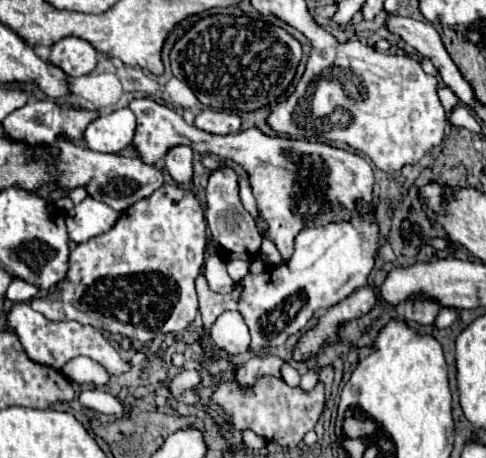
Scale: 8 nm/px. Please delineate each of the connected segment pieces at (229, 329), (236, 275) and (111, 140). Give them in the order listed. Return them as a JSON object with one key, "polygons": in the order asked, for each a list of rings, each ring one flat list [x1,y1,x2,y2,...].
{"polygons":[[[224,312,211,329,211,338,216,346,232,356,244,354,250,344,248,326,238,312]],[[230,260,228,262,228,274,230,274,230,278,234,282,242,280,248,272,250,272,250,264,248,262,244,262,244,260]],[[130,108,104,114,94,120,84,134,84,140,94,152,122,152,132,146,136,132,136,116]]]}

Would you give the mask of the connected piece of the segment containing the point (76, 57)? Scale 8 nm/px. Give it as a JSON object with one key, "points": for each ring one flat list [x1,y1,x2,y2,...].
{"points":[[70,36,52,46,50,60,66,76,84,76,96,68,98,52,90,42]]}

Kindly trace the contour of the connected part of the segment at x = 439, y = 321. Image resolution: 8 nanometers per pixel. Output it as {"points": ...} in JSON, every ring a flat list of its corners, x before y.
{"points":[[440,308,440,314,438,314,434,326,436,328,448,328,454,320,456,320,456,310,452,310,452,308]]}

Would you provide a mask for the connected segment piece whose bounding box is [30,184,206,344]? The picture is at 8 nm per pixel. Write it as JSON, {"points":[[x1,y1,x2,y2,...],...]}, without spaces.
{"points":[[162,186,152,196,138,200,126,212,120,214,114,228,78,244,70,254,70,272,58,288,30,302,36,312,42,312,48,320,76,320,80,324,90,324,98,330,108,330,112,334,128,336,134,342,146,344,154,340,156,334,182,334,194,322,198,314,198,298,194,290,194,280,204,266,204,242,206,242,206,222,200,202,194,192,186,186]]}

